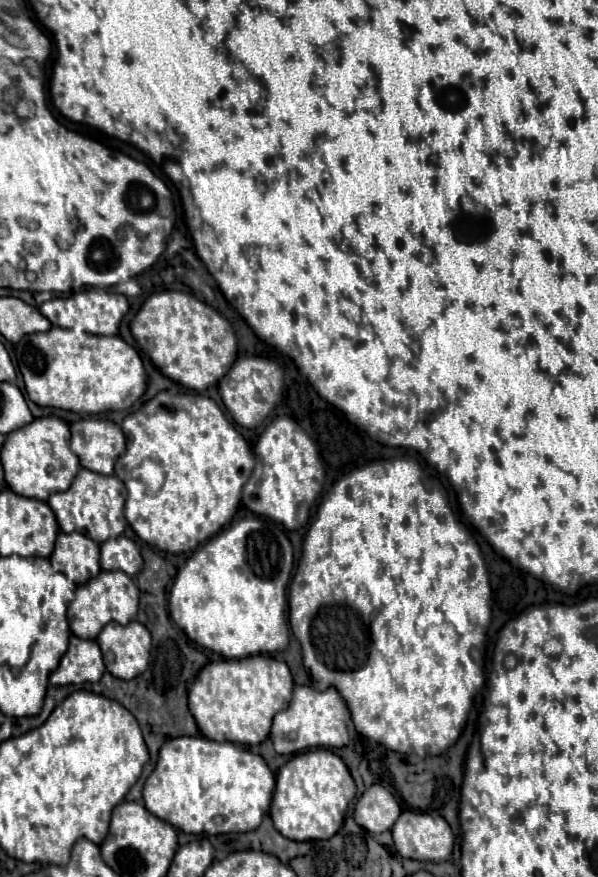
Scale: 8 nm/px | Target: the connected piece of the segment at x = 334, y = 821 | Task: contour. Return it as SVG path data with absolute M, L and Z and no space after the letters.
M326 748L300 752L292 756L276 776L276 792L270 806L274 828L282 836L298 842L328 840L340 830L354 794L356 784L340 756Z

